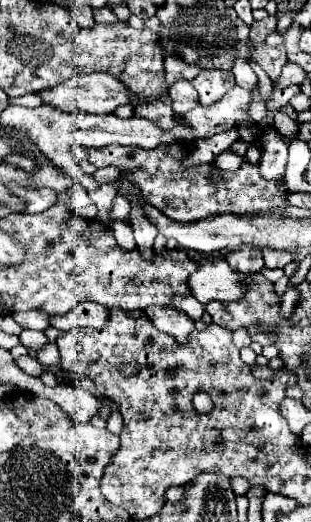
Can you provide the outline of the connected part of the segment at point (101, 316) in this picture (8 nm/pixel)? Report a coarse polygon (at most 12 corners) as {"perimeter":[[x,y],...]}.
{"perimeter":[[77,304],[67,316],[49,318],[67,332],[75,326],[103,328],[109,310],[101,304]]}

